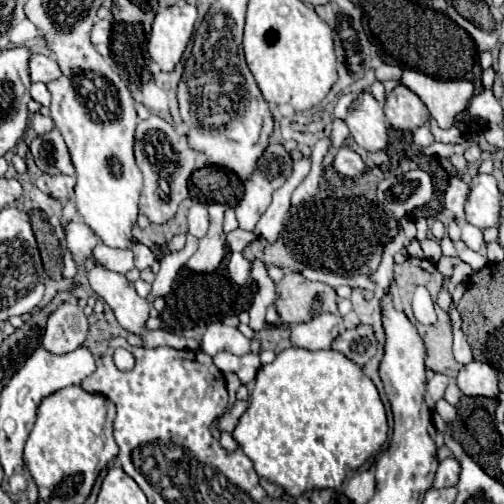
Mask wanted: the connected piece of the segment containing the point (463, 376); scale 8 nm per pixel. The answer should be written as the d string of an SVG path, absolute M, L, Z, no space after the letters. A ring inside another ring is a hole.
M470 362L462 366L456 384L466 396L498 396L498 374L488 362Z

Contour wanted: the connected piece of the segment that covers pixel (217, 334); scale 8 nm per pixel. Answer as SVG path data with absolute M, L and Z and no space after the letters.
M212 322L204 334L202 350L210 356L214 356L220 350L242 356L250 352L250 340L238 328L226 326L222 322Z

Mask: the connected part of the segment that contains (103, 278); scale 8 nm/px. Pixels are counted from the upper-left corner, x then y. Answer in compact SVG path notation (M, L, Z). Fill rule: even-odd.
M88 262L86 274L92 290L114 310L120 326L134 334L142 332L150 306L134 292L132 282L124 274L112 272L96 262Z

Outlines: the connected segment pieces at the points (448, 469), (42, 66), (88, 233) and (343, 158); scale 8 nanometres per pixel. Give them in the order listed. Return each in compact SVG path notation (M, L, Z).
M448 456L440 462L436 478L434 478L434 488L444 488L444 486L452 486L458 482L458 474L460 474L460 464L456 458Z
M32 54L30 62L28 62L28 70L30 70L32 82L50 82L60 76L58 64L52 58L42 56L42 54Z
M70 222L64 228L64 244L74 254L74 260L80 264L92 254L92 248L100 242L96 234L92 234L92 228L84 222Z
M340 148L340 152L336 154L336 160L334 160L334 170L340 172L342 176L350 176L350 178L356 178L358 174L364 172L364 162L362 158L352 152L350 148Z

